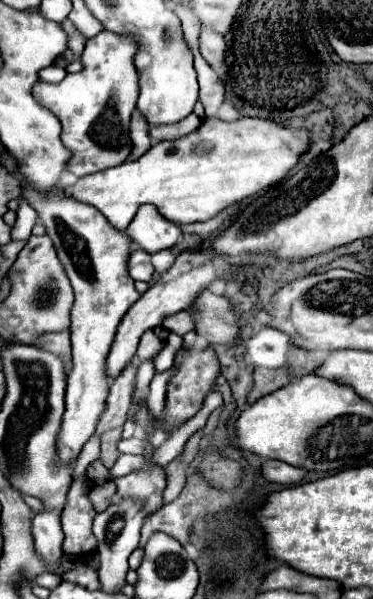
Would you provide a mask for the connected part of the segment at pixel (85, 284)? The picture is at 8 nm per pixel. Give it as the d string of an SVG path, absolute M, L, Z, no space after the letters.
M23 189L23 197L37 209L75 291L75 305L71 313L73 367L67 379L65 415L57 449L61 449L61 457L77 457L85 441L95 433L101 411L105 411L105 401L111 387L105 361L117 325L127 309L139 299L127 267L133 241L129 241L125 233L113 229L97 209L91 209L91 205L65 199L61 193L41 197L33 189Z

